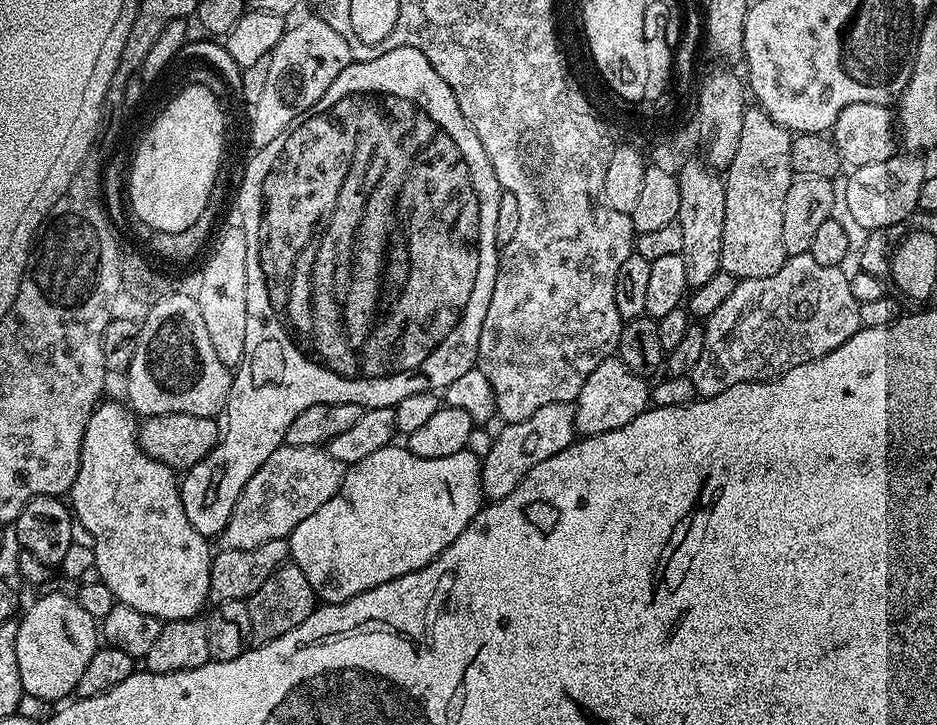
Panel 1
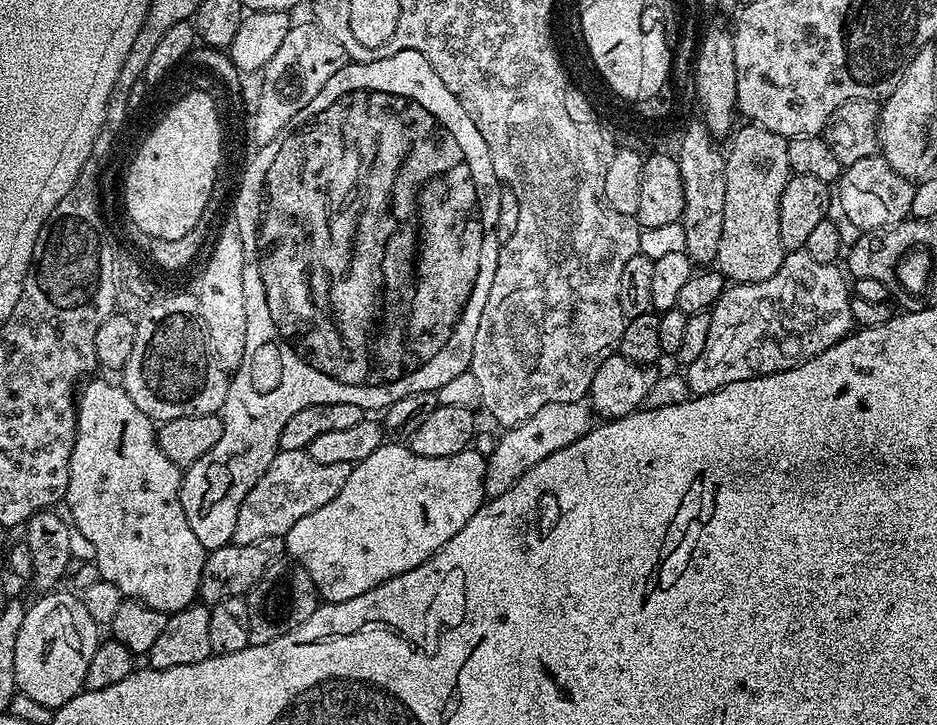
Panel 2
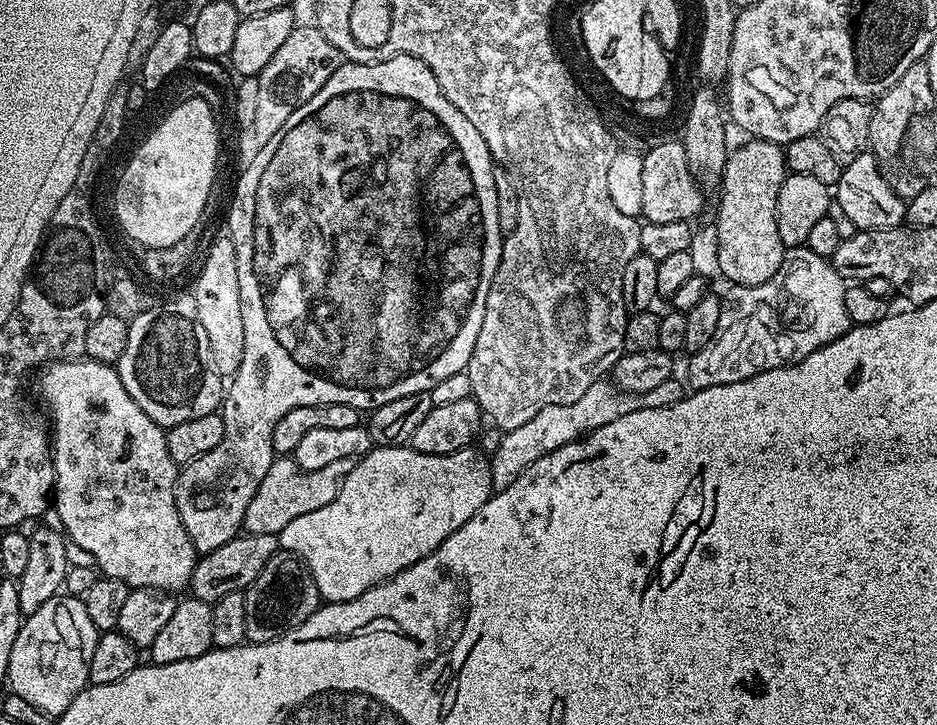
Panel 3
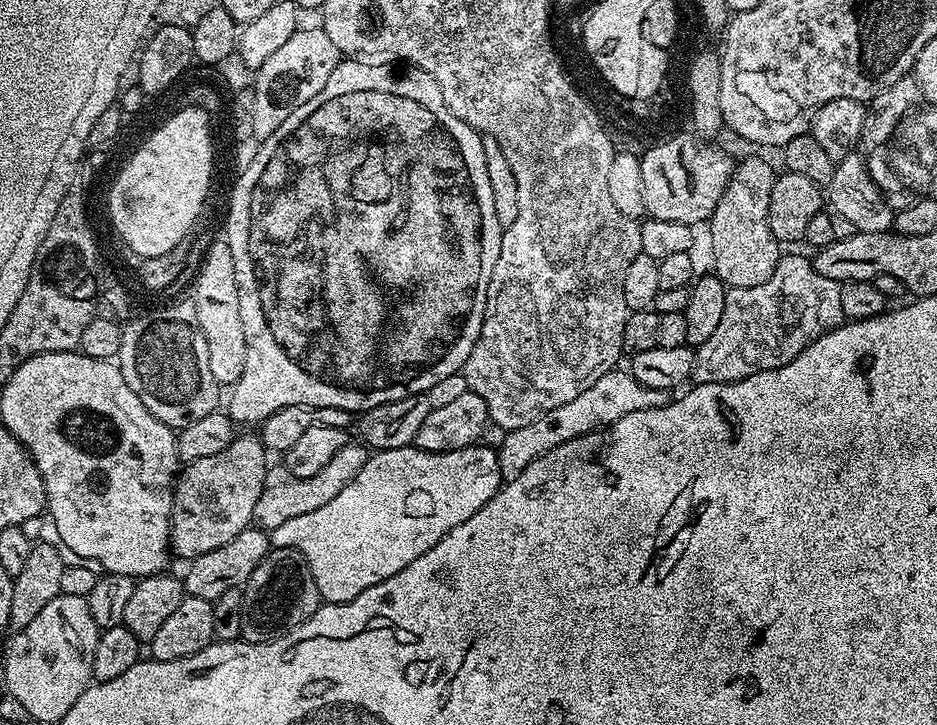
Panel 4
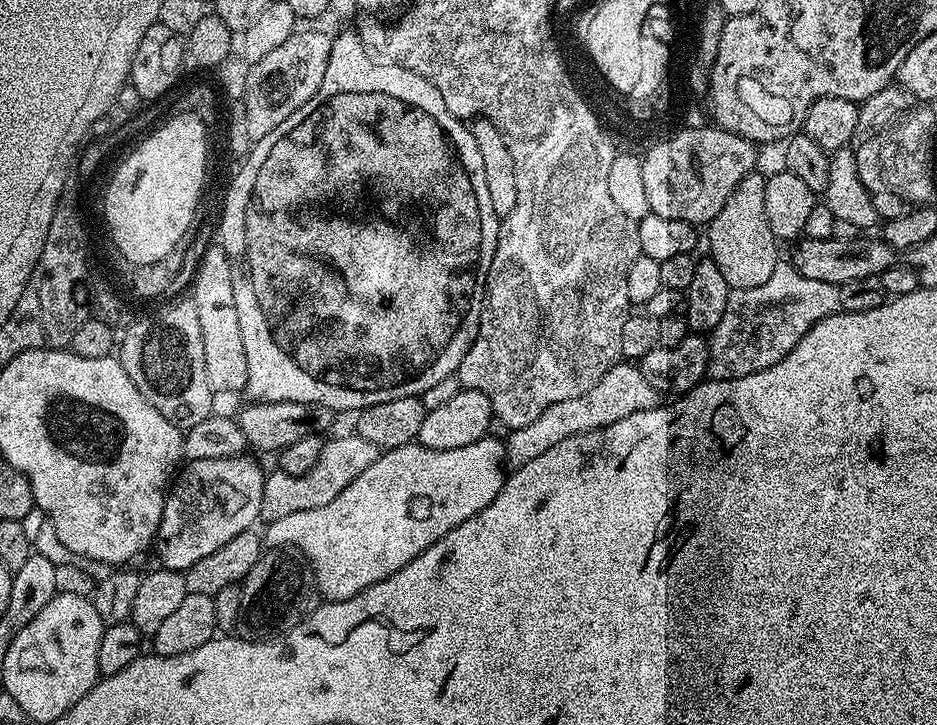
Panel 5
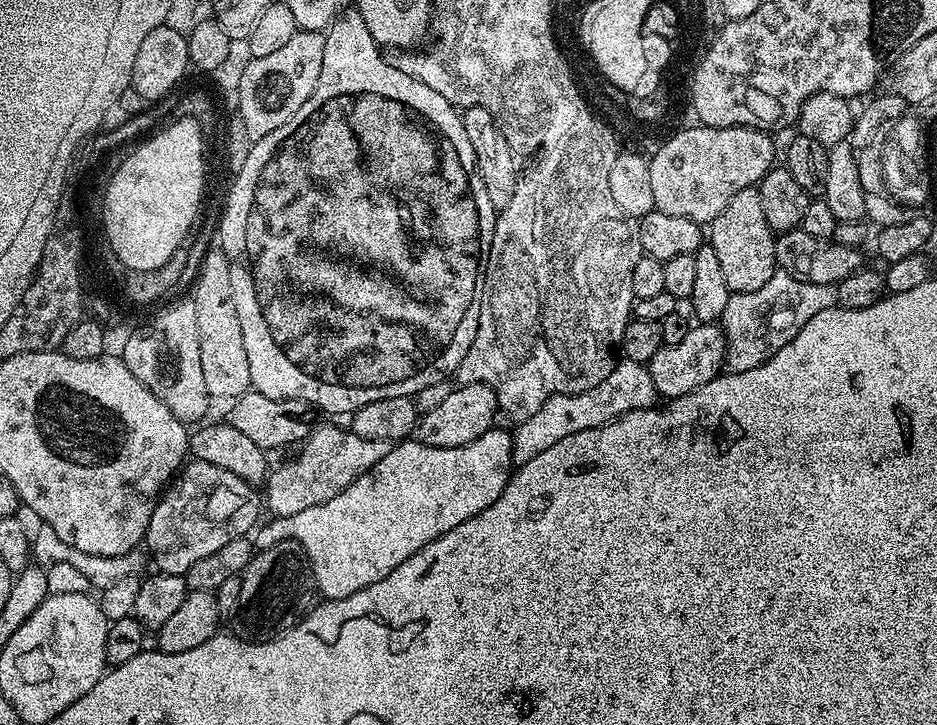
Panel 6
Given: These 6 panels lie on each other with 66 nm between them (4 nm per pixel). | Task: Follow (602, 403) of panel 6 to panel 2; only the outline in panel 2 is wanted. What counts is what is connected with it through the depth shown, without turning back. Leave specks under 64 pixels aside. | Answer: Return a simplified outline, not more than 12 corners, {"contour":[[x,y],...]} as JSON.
{"contour":[[587,399],[550,402],[507,429],[486,456],[484,494],[594,427]]}

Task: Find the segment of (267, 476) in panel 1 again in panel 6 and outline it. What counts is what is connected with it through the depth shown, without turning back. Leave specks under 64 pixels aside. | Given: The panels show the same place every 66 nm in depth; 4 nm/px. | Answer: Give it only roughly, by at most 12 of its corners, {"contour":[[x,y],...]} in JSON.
{"contour":[[316,427],[269,471],[272,516],[330,502],[382,462],[389,442]]}

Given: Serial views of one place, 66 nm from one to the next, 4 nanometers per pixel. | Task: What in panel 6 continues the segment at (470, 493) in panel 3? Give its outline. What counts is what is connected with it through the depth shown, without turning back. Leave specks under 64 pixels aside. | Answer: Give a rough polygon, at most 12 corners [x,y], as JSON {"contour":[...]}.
{"contour":[[512,432],[393,443],[330,502],[272,516],[350,598],[498,502]]}

